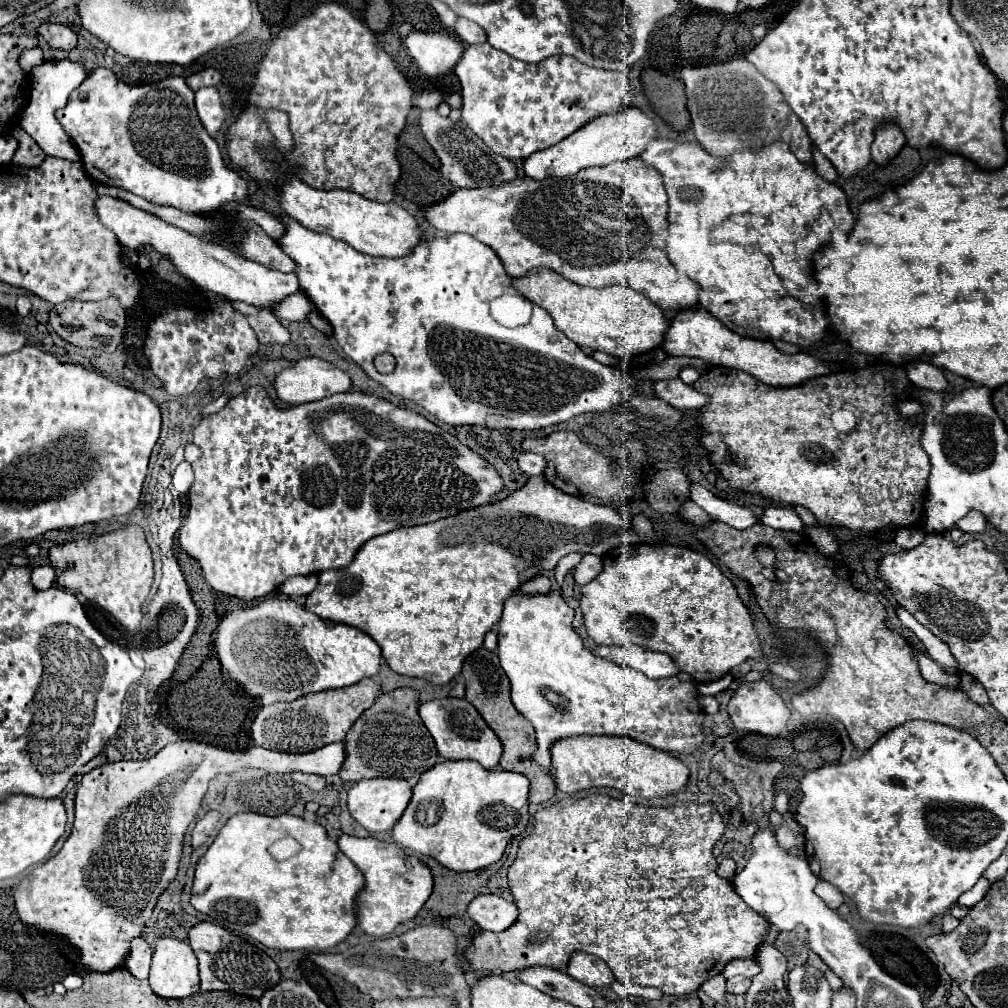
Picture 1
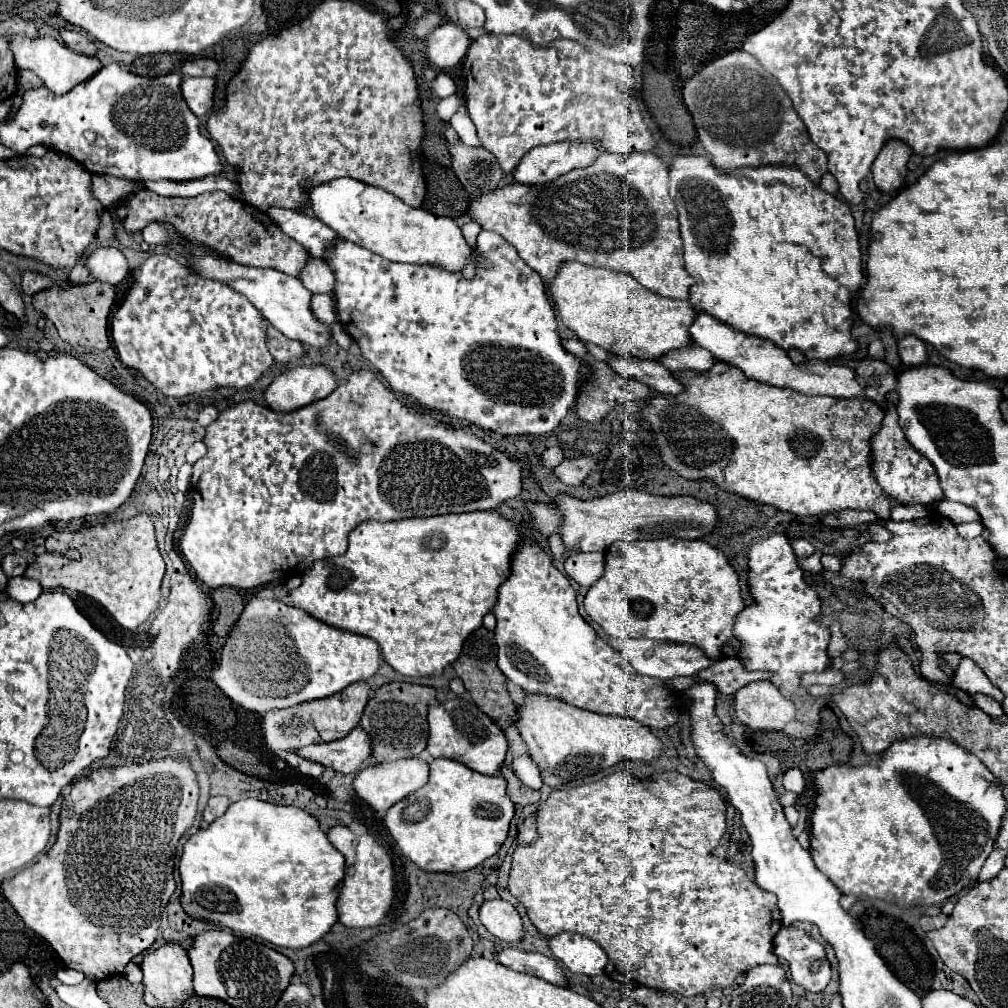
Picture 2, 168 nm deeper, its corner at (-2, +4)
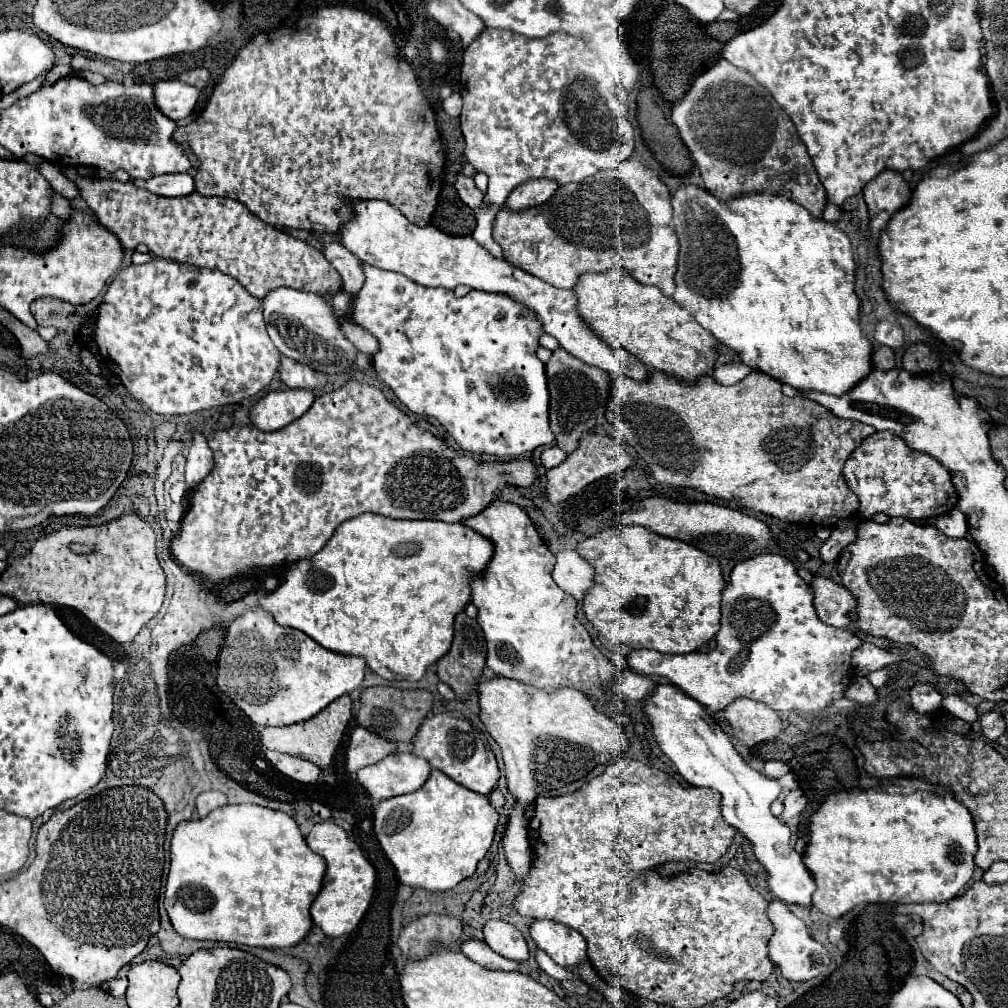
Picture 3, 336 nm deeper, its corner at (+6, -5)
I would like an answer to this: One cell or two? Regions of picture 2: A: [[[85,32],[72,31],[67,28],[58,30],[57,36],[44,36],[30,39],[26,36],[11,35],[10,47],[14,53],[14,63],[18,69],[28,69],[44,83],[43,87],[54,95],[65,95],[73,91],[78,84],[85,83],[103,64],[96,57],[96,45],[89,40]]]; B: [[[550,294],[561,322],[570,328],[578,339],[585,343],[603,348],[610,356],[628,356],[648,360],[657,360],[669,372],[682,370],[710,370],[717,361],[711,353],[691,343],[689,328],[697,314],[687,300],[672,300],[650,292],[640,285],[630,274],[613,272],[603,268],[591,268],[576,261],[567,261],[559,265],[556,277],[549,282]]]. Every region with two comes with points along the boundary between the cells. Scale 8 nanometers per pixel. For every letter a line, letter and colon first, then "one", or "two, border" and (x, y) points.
A: two, border (55, 36), (78, 53), (94, 55)
B: two, border (691, 344), (672, 348), (662, 353), (656, 359)

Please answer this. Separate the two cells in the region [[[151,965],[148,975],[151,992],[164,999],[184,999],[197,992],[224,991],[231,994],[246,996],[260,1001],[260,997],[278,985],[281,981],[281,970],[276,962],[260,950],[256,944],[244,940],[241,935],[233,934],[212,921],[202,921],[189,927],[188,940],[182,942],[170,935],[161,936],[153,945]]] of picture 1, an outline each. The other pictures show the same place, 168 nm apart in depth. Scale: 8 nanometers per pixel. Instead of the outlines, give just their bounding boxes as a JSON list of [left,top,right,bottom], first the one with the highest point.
[[187,921,281,1001],[148,935,200,999]]

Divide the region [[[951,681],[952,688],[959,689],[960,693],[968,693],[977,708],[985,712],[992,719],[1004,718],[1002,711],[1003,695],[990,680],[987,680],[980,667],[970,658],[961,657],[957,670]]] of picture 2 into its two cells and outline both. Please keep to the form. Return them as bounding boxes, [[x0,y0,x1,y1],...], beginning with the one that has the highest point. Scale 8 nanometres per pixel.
[[952,657,1002,705],[972,694,1004,720]]

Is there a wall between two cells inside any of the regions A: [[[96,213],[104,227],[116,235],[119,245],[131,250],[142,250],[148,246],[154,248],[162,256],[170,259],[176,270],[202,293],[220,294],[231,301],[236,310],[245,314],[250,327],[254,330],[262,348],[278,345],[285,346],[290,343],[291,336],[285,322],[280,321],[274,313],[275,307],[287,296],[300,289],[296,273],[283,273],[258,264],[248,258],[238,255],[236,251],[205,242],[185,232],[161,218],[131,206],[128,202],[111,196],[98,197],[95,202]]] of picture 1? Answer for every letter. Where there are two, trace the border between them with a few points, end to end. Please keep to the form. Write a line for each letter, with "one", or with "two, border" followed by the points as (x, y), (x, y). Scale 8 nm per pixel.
A: two, border (231, 302), (237, 300), (244, 301), (273, 311)

